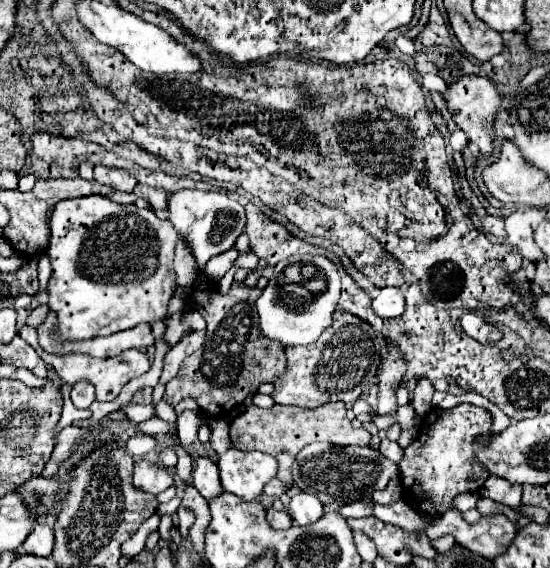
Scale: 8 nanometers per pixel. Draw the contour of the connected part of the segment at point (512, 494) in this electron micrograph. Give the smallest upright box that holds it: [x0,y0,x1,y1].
[480,475,522,511]

